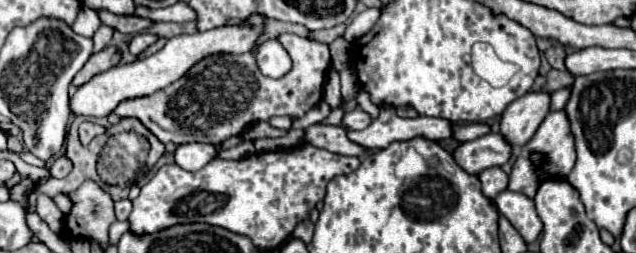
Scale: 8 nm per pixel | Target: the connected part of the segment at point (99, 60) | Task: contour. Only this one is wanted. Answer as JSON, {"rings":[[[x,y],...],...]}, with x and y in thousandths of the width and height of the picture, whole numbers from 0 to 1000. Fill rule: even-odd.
{"rings":[[[170,182],[170,190],[164,190],[160,206],[145,213],[142,237],[135,245],[135,261],[119,292],[119,308],[113,316],[113,332],[116,332],[116,340],[135,332],[145,300],[151,300],[151,292],[157,292],[157,285],[167,285],[167,277],[186,261],[189,229],[192,229],[192,213],[189,213],[189,198],[186,198],[182,182]]]}

